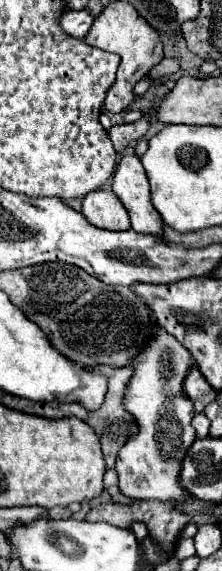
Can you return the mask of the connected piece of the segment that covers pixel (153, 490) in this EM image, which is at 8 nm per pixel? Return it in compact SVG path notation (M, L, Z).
M164 329L156 331L156 339L148 345L148 351L144 351L144 355L140 355L140 359L134 363L134 377L128 383L128 395L124 401L128 411L140 423L140 431L120 449L116 459L118 485L126 497L174 501L178 505L196 501L180 483L184 455L196 439L196 433L190 425L194 409L182 393L182 381L190 365L194 365L194 361L190 359L188 351L184 351L184 347L176 343L176 339L172 339L172 335L168 335Z

